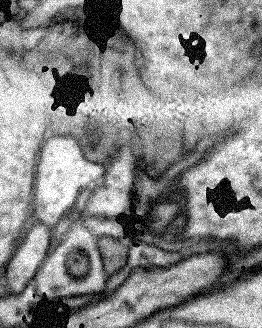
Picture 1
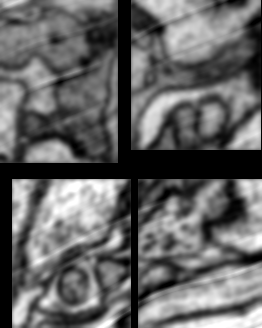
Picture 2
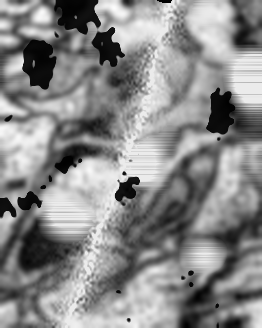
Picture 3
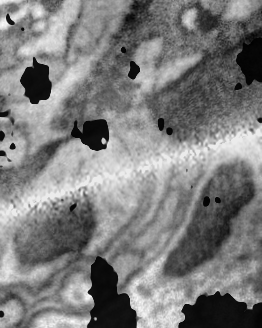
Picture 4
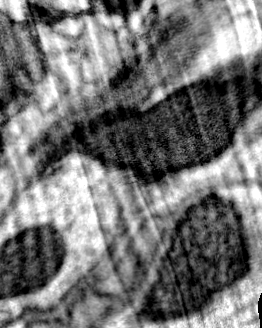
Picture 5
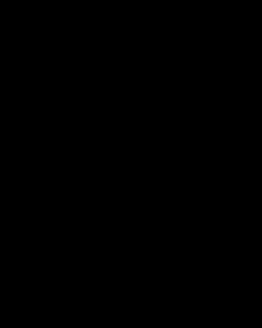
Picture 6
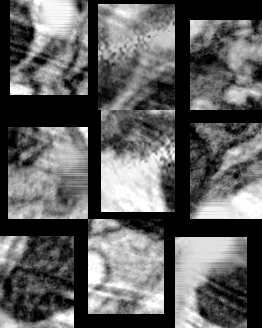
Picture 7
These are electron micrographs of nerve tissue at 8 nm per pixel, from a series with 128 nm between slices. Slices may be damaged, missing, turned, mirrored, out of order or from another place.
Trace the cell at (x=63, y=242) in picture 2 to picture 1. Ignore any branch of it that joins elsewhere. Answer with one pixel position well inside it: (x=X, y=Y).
(x=63, y=172)

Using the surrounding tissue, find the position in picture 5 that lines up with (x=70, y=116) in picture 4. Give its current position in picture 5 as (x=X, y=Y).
(x=61, y=134)

